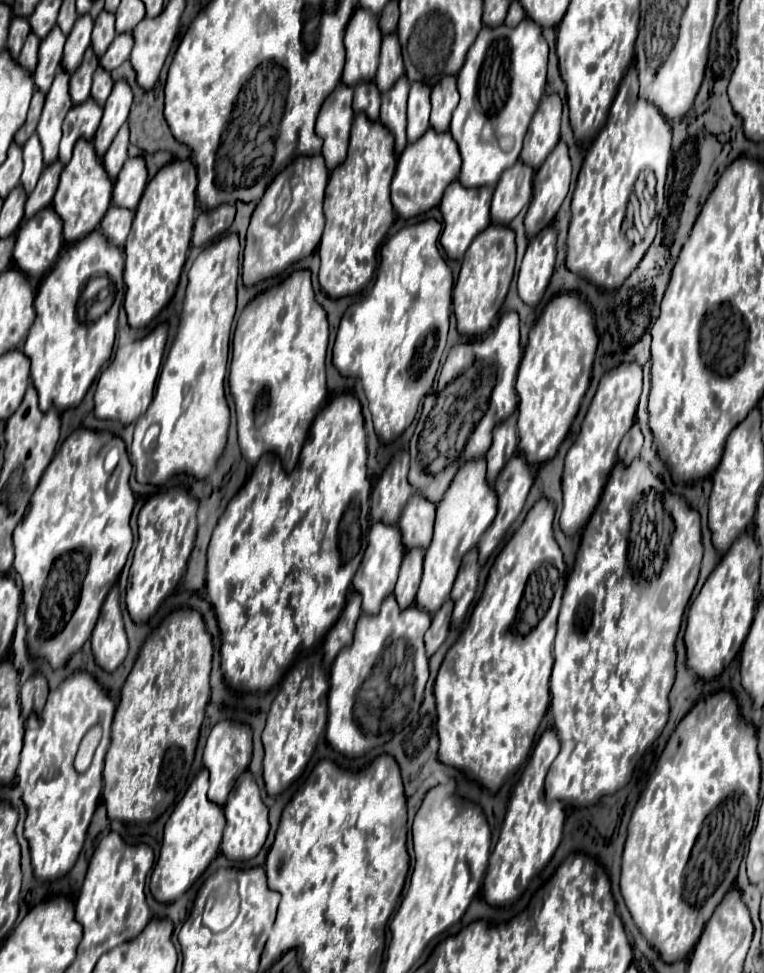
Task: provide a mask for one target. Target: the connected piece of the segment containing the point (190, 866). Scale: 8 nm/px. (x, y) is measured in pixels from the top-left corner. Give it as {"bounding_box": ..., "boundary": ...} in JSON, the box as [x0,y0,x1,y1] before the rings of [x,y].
{"bounding_box":[150,769,224,903],"boundary":[[[202,769],[190,783],[184,797],[174,805],[166,825],[160,857],[150,875],[150,893],[160,903],[176,901],[210,865],[210,861],[220,851],[222,831],[224,831],[224,811],[220,805],[206,797],[208,791],[208,771]]]}

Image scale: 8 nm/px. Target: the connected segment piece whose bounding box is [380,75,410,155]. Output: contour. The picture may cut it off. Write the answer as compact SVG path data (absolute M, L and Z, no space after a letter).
M402 75L402 79L398 79L398 83L394 83L394 87L390 91L386 91L386 95L380 95L382 99L382 107L380 107L380 123L386 125L394 139L396 139L396 155L402 153L402 149L406 147L406 99L408 99L408 89L410 89L410 81L406 79L406 75Z

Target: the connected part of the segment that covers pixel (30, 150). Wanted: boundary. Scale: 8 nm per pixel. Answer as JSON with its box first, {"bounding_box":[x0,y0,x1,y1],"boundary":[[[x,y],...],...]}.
{"bounding_box":[22,135,44,193],"boundary":[[[32,135],[24,147],[22,147],[22,153],[24,153],[24,171],[22,171],[22,185],[24,189],[30,193],[34,187],[36,187],[36,181],[44,169],[44,161],[42,161],[42,147],[40,147],[40,141],[38,141],[38,135]]]}

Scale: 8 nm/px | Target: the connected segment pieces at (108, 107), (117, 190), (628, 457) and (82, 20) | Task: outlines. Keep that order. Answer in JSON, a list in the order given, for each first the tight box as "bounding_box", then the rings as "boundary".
[{"bounding_box":[94,79,132,157],"boundary":[[[118,79],[112,87],[110,99],[104,105],[104,117],[102,117],[100,127],[94,135],[94,147],[96,147],[98,157],[104,157],[114,135],[118,133],[118,129],[126,121],[130,105],[132,105],[132,89],[128,87],[126,79]]]},{"bounding_box":[112,155,148,211],"boundary":[[[140,155],[126,159],[122,171],[118,173],[118,179],[114,181],[112,203],[134,211],[138,207],[138,201],[142,197],[146,181],[148,181],[148,173],[146,173],[144,159]]]},{"bounding_box":[618,423,642,463],"boundary":[[[634,423],[634,425],[630,427],[630,431],[624,435],[622,443],[620,443],[618,457],[620,457],[620,461],[630,463],[632,459],[636,459],[636,457],[640,455],[640,449],[642,449],[642,433],[640,433],[638,423]]]},{"bounding_box":[62,15,92,73],"boundary":[[[80,15],[66,39],[66,47],[64,47],[64,59],[62,59],[62,67],[72,73],[80,61],[82,55],[86,51],[86,47],[90,45],[90,33],[92,33],[92,17],[90,15]]]}]

